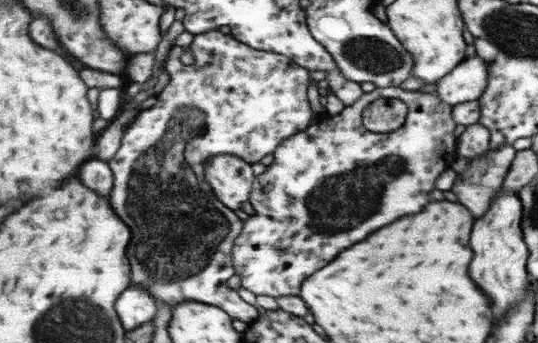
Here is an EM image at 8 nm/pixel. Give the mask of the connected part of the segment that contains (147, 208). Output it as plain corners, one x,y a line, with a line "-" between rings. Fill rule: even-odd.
212,30
209,33
194,34
193,36
193,41
188,47
175,46
170,51
164,67
165,73
169,75
170,82
156,95
157,101
150,108
141,111
141,115
129,125
127,131
125,131
123,145
121,145
119,153
110,159
111,163
109,165
113,169
115,177
115,187
113,187
113,193
111,193
111,203
119,211
121,219
127,225
131,225
131,229
135,231
135,239
131,241
131,247
129,247
131,265
133,265
133,284
145,285
147,291
155,296
159,303
160,301
165,301
165,303
172,305
172,309
181,302
198,301
223,308
235,320
240,319
252,324
260,316
259,311
251,303
243,301
237,291
233,291
233,289
227,287
227,281
236,274
233,256
234,247
238,237
242,234
245,221
239,219
230,207
219,201
213,187
207,182
206,167
209,165
211,159
219,155
233,155
247,160
247,163
259,163
263,157
274,155
285,139
290,138
296,133
305,131
313,124
315,117
313,118
313,109
311,109
311,103
307,99
307,87
310,84
309,76
311,76
312,71
295,63
294,60
286,55
257,50
242,43
241,40
234,39
231,33
225,34
218,30

